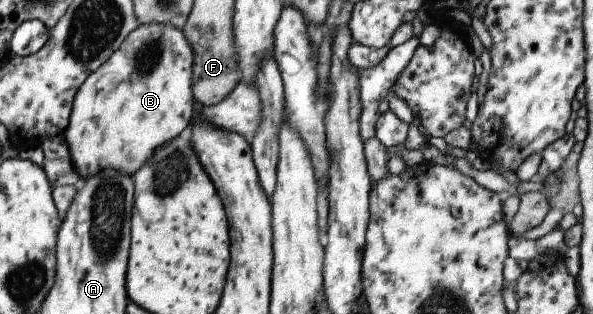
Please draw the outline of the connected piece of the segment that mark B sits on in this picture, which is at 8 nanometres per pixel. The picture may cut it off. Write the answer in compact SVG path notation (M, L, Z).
M149 23L138 25L137 28L134 28L126 36L126 39L121 42L119 48L114 50L113 54L99 68L96 68L87 75L87 78L81 83L81 86L79 86L73 97L68 123L63 132L64 141L69 151L71 166L78 174L79 182L92 177L102 169L112 169L113 171L120 172L122 175L133 176L134 172L137 172L151 158L151 154L153 154L155 148L159 148L165 142L168 143L170 140L173 140L183 132L184 128L187 128L187 125L191 124L195 101L191 92L190 74L192 62L192 50L189 43L185 40L182 31L173 28L171 25Z

